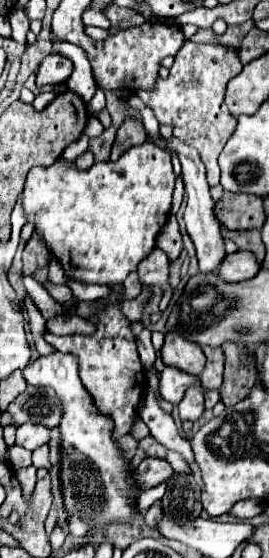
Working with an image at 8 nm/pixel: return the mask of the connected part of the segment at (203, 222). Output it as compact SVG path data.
M176 137L170 139L170 145L180 157L186 195L188 195L188 207L186 207L186 213L184 213L184 223L186 223L186 229L188 229L192 241L194 241L200 271L210 273L220 265L226 251L224 251L224 239L222 239L222 233L220 233L220 223L216 221L216 215L214 215L214 199L210 197L210 187L208 187L208 181L206 181L206 169L204 169L204 163L200 161L200 155L198 155L198 151L194 147L184 145Z

